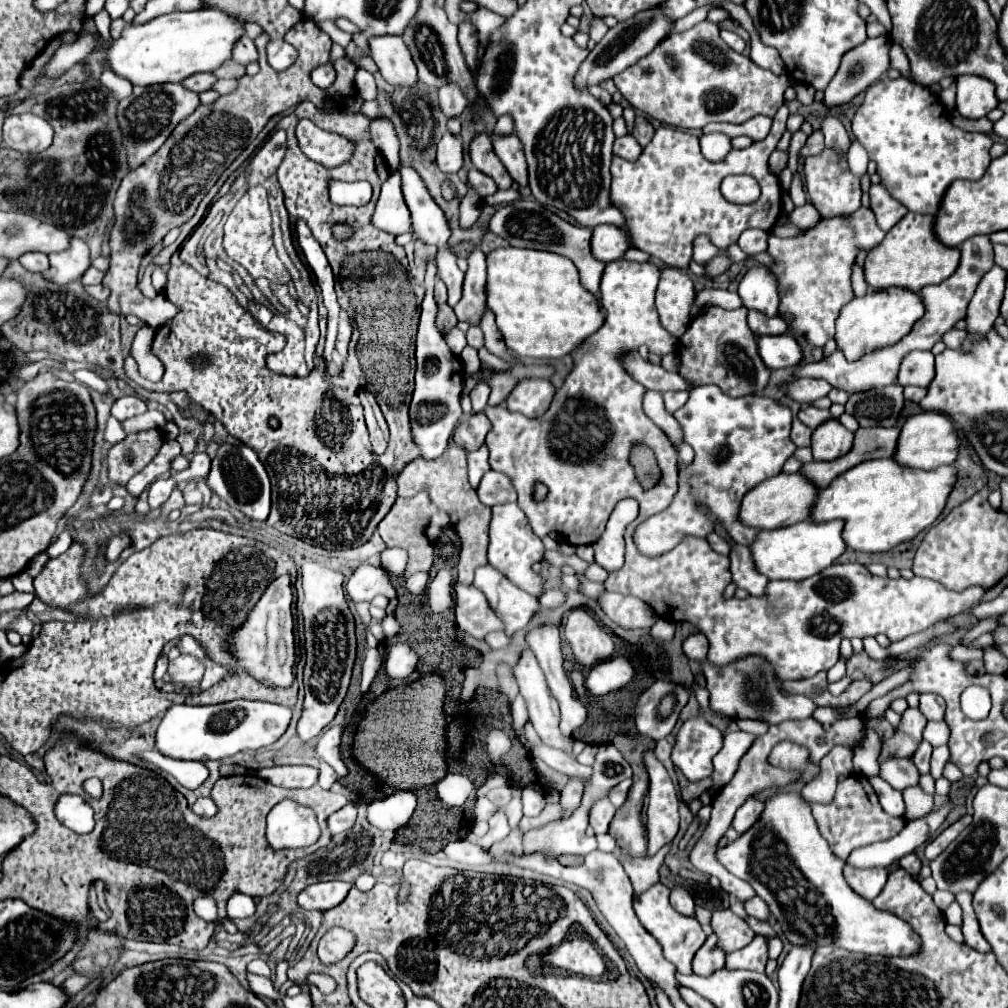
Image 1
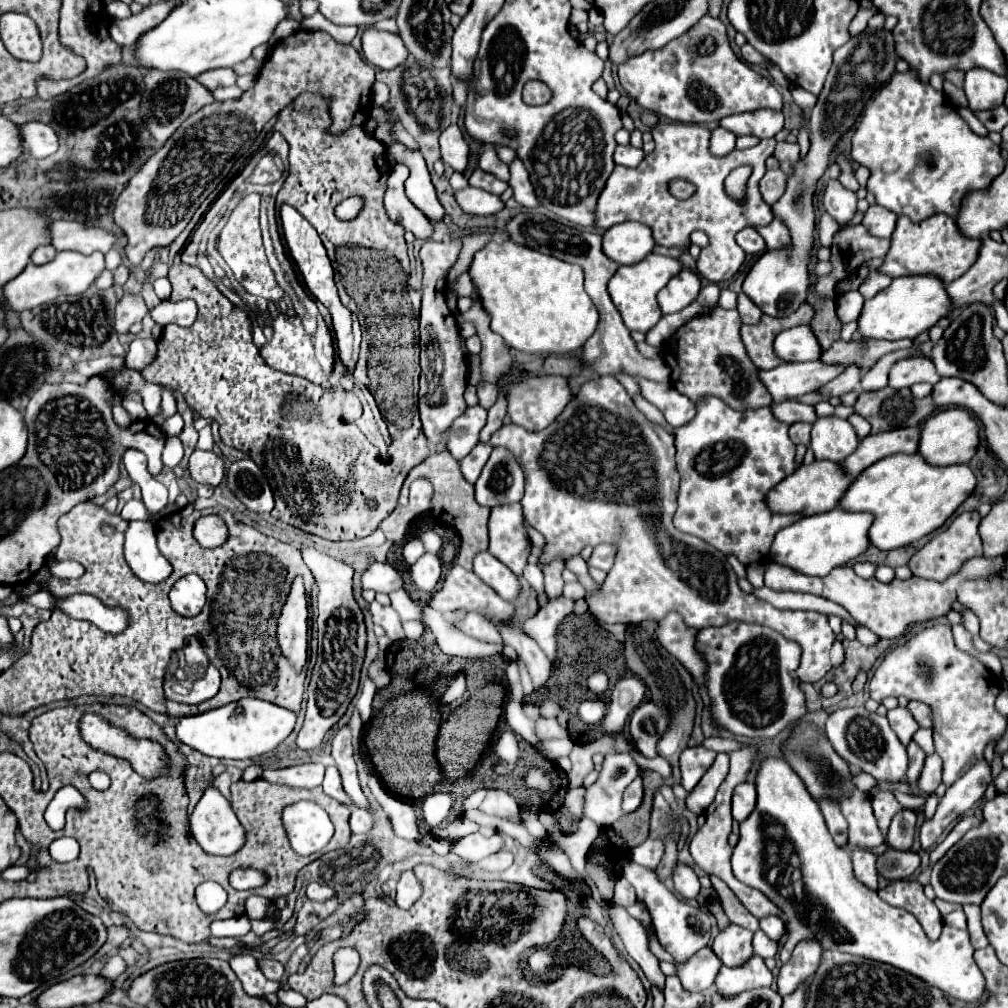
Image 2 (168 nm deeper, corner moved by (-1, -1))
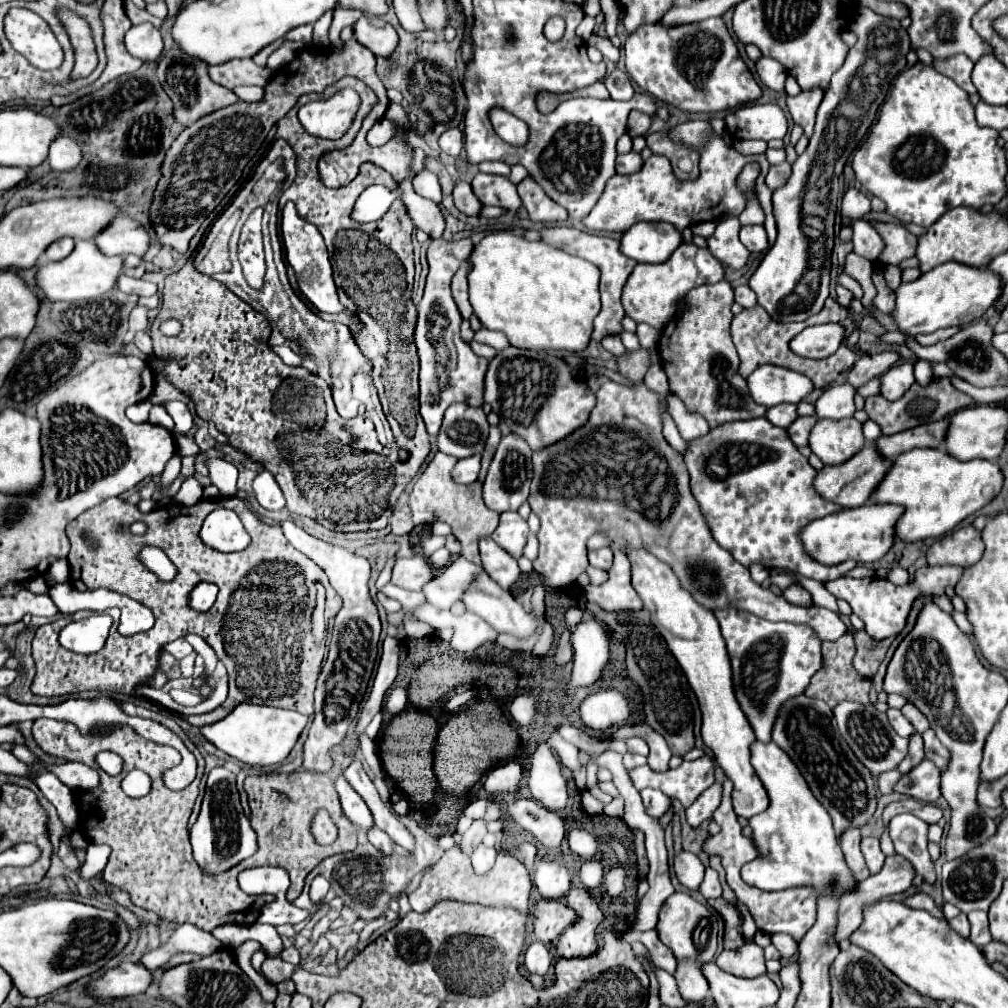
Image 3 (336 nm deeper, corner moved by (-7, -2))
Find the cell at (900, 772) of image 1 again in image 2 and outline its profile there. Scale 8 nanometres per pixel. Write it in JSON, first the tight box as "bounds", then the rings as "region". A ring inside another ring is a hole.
{"bounds":[825,706,907,782],"region":[[[863,706],[855,708],[841,708],[829,714],[825,732],[835,748],[835,752],[845,758],[851,766],[859,768],[861,772],[871,774],[875,780],[891,780],[901,782],[905,780],[907,772],[907,750],[891,730],[885,716],[879,716],[877,712],[867,712]]]}

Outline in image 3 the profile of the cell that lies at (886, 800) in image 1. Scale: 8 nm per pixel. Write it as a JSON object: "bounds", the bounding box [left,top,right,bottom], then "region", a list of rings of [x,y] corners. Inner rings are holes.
{"bounds":[889,813,935,881],"region":[[[901,813],[891,819],[889,833],[895,843],[895,851],[909,859],[919,875],[925,877],[925,881],[935,881],[933,861],[927,851],[927,823],[915,815]]]}

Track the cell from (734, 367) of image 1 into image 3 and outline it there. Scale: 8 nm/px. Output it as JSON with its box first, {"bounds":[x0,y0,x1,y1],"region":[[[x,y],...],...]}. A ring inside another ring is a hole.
{"bounds":[659,281,767,427],"region":[[[725,281],[701,285],[685,297],[689,309],[679,315],[659,337],[661,365],[669,377],[671,393],[679,395],[689,411],[701,413],[711,427],[725,421],[763,417],[767,407],[753,401],[747,381],[739,375],[739,355],[731,341],[733,287]]]}

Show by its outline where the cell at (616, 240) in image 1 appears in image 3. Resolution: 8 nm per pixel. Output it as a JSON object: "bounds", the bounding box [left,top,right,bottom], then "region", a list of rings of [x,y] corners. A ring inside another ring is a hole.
{"bounds":[619,223,681,263],"region":[[[635,223],[621,241],[619,251],[637,263],[663,263],[681,245],[681,233],[669,223]]]}

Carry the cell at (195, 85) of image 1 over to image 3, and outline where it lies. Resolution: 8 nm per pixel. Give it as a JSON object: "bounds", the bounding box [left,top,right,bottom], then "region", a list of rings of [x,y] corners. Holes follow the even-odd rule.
{"bounds":[209,59,275,89],"region":[[[233,59],[229,63],[209,67],[209,77],[227,89],[235,89],[239,85],[265,85],[273,73],[275,71],[269,67],[257,67],[251,59]]]}

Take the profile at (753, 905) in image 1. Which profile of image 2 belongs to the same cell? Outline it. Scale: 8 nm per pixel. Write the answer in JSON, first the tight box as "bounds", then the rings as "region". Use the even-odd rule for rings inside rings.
{"bounds":[761,916,787,942],"region":[[[775,916],[763,918],[763,920],[761,920],[761,930],[763,930],[771,940],[775,940],[775,942],[779,942],[779,940],[787,934],[785,924],[783,924],[779,918],[775,918]]]}

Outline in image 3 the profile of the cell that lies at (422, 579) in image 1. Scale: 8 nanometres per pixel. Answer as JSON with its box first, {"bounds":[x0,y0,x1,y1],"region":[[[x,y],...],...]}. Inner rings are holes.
{"bounds":[429,547,449,569],"region":[[[441,547],[439,551],[435,551],[431,557],[429,557],[429,561],[431,561],[431,565],[435,567],[435,569],[443,569],[447,563],[449,563],[449,551],[445,549],[445,547]]]}

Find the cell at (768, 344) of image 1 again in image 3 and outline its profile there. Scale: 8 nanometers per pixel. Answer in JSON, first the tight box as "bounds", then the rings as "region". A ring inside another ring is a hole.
{"bounds":[789,323,843,359],"region":[[[837,323],[805,327],[789,343],[791,351],[809,359],[827,359],[837,351],[843,339],[843,327]]]}

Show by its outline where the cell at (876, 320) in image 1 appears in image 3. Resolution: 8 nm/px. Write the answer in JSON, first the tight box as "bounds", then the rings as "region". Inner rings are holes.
{"bounds":[889,263,1001,337],"region":[[[943,263],[923,273],[919,279],[901,283],[895,291],[895,307],[889,317],[897,323],[897,329],[909,337],[933,333],[943,327],[963,327],[995,303],[1001,293],[1001,281],[987,269],[971,269],[961,263]]]}

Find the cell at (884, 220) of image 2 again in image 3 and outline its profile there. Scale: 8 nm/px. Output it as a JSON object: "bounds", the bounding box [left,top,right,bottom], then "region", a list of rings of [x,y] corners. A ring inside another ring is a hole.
{"bounds":[853,221,885,261],"region":[[[853,221],[853,251],[869,261],[879,259],[885,249],[885,241],[871,221]]]}

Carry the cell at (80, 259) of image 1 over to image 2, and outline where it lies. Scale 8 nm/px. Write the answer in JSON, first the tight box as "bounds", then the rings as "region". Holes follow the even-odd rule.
{"bounds":[3,252,105,312],"region":[[[59,252],[51,262],[43,264],[43,266],[29,262],[17,278],[7,282],[3,288],[5,290],[5,302],[11,310],[23,312],[27,308],[41,306],[41,304],[45,304],[57,296],[81,294],[83,290],[87,290],[97,280],[97,276],[103,270],[105,270],[105,258],[101,252],[95,252],[91,256],[83,256],[79,252]]]}

